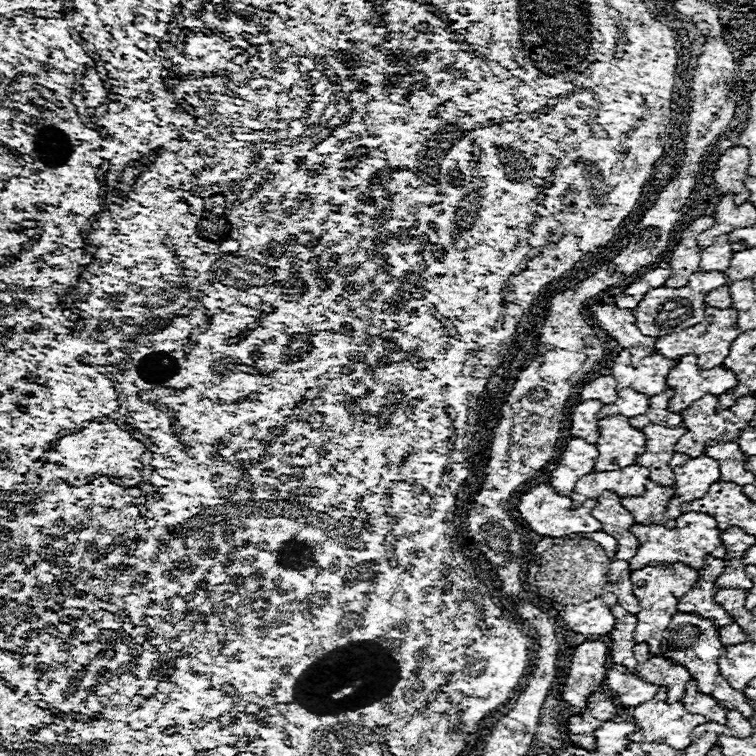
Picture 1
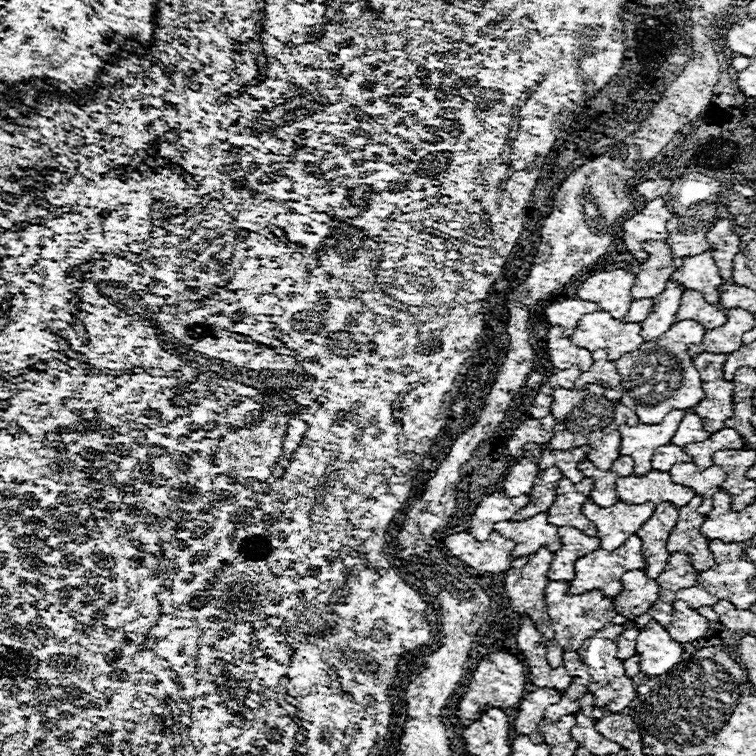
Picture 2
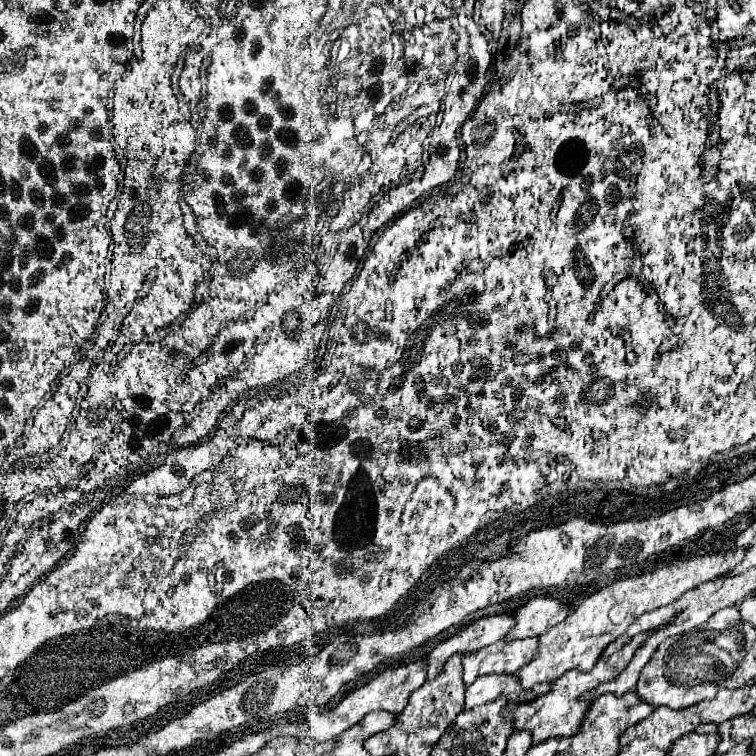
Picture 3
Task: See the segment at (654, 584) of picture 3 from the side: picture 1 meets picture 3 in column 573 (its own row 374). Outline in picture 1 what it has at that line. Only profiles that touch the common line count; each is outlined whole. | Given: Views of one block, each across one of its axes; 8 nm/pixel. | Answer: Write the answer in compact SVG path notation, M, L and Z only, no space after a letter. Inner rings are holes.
M622 350L612 366L612 376L616 378L616 390L634 388L646 396L656 396L666 390L666 378L676 366L676 360L664 358L662 354L650 354L642 360L638 368L632 368L630 352Z

